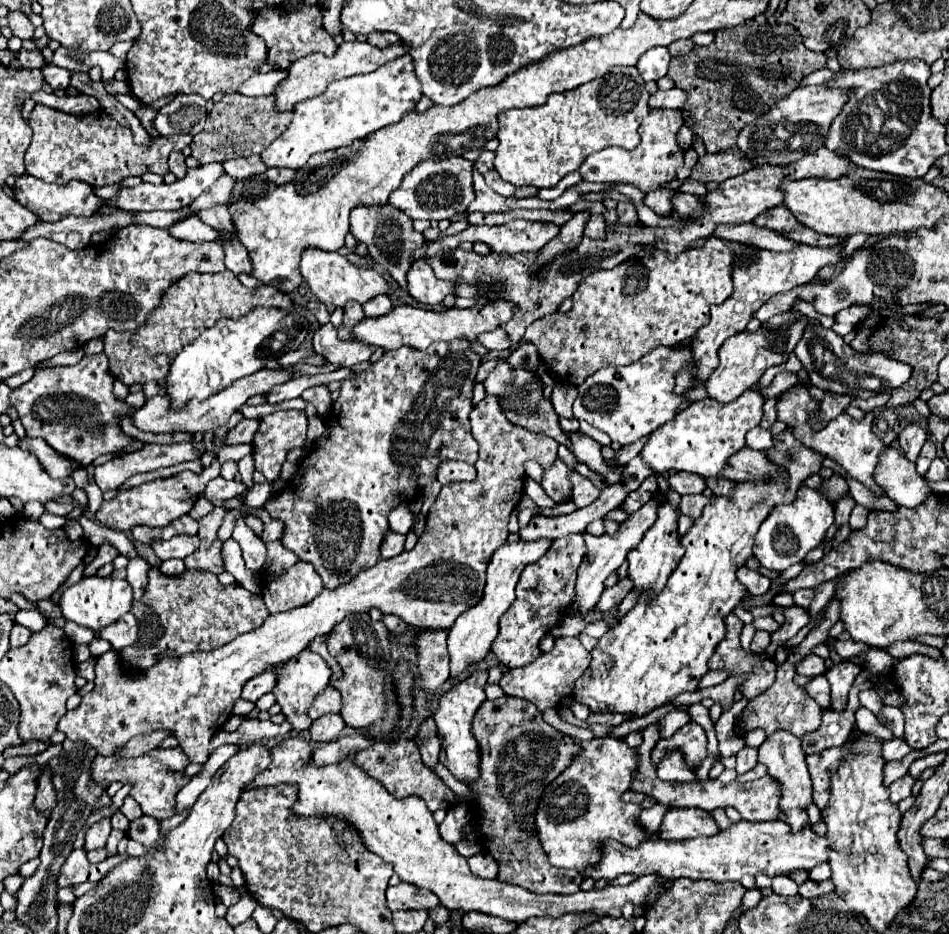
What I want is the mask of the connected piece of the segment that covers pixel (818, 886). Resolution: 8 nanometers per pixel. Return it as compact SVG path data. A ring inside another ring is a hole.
M807 880L805 884L799 886L799 894L805 896L805 898L823 896L823 894L829 894L829 892L833 892L831 880L825 880L825 882L813 882L813 880Z

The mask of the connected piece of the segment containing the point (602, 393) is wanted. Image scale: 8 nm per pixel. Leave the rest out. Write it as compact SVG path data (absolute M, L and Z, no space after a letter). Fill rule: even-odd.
M687 346L681 350L655 348L653 352L641 356L629 366L603 368L579 386L579 396L573 404L573 414L577 420L585 420L591 426L599 428L621 446L633 444L641 436L647 436L665 422L673 420L681 402L699 402L707 398L707 390L703 384L699 384L699 388L691 388L687 396L673 394L675 372L679 368L691 368L687 360L691 360L691 352L687 352Z

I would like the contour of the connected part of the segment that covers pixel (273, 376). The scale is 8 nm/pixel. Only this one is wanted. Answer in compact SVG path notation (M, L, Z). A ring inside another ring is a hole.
M275 368L275 370L259 370L253 376L245 376L243 380L235 380L235 384L231 384L231 388L225 388L223 392L219 392L217 396L209 396L207 400L189 400L183 408L173 408L169 396L157 394L153 398L149 398L145 402L143 408L139 408L133 414L133 424L143 430L143 432L153 432L153 434L163 434L163 432L215 432L219 426L227 424L229 416L247 402L247 398L255 396L255 394L267 394L273 386L283 384L287 380L293 378L293 370L285 370L285 368Z

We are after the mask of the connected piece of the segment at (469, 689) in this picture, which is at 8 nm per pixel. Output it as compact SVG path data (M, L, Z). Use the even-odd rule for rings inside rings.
M487 670L473 672L467 680L447 690L439 698L439 708L433 712L435 716L433 720L437 724L437 732L441 740L439 762L447 766L449 772L461 782L471 782L471 780L477 780L479 776L479 748L477 748L477 740L471 734L471 720L475 716L475 710L479 710L479 706L485 700L485 692L483 692L485 682L487 682Z

